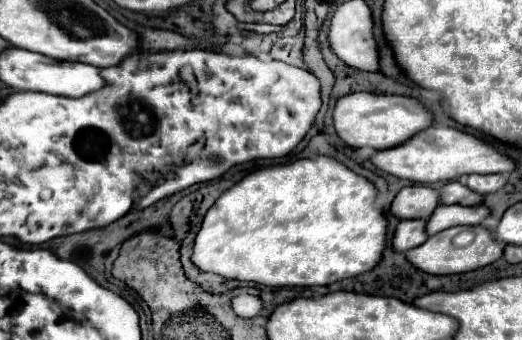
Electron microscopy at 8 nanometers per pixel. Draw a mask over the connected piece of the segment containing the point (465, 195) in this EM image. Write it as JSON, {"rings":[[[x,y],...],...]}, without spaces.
{"rings":[[[450,181],[440,189],[440,203],[444,205],[478,205],[482,201],[482,195],[472,193],[466,185],[462,185],[460,181]]]}

